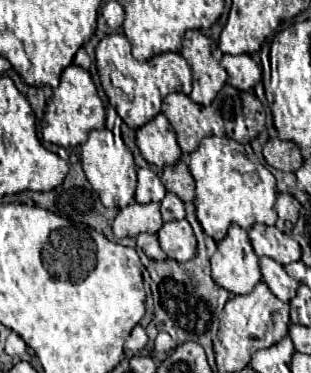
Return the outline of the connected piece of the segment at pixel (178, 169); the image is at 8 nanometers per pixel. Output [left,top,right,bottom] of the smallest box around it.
[160,162,194,202]

